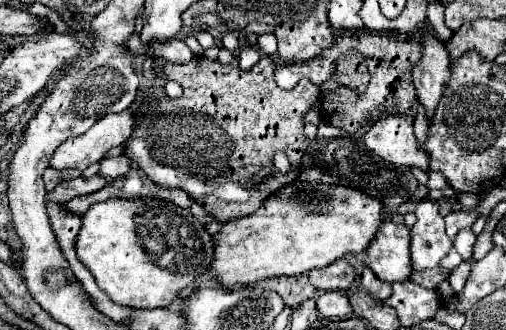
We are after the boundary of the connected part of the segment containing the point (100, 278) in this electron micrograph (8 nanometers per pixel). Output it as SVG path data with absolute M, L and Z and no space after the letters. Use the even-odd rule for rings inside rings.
M110 199L94 203L90 211L84 213L82 229L76 241L76 255L114 303L134 309L156 309L172 305L194 289L196 279L212 265L214 243L206 227L188 209L180 209L158 199Z

